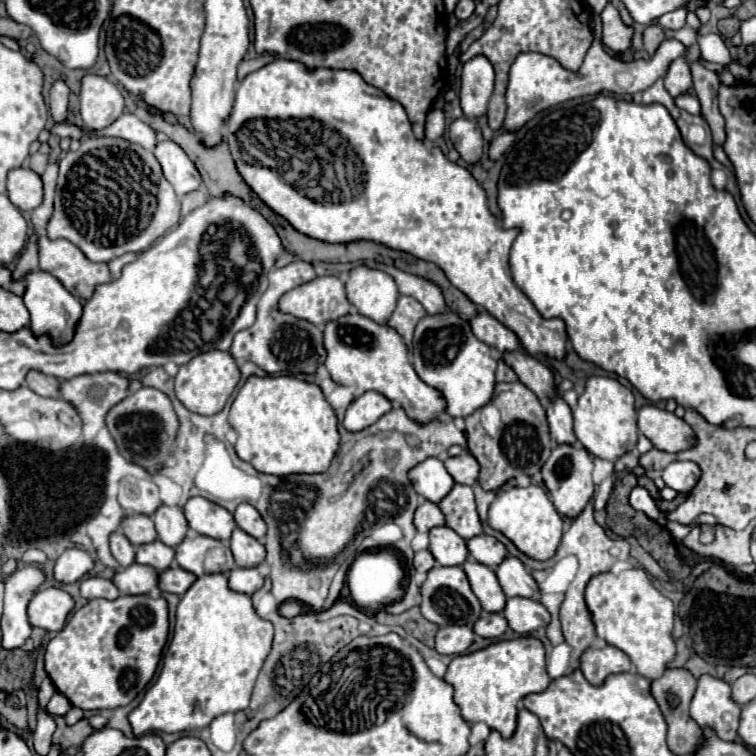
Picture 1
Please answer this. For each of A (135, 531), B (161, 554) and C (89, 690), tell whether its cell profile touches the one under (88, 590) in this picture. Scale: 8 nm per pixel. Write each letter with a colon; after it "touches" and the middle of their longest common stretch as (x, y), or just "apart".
A: apart
B: apart
C: touches (105, 598)

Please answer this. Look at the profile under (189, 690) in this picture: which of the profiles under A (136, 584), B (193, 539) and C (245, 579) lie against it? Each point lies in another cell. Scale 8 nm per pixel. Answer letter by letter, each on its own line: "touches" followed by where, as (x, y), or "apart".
A: apart
B: touches (213, 572)
C: touches (232, 588)

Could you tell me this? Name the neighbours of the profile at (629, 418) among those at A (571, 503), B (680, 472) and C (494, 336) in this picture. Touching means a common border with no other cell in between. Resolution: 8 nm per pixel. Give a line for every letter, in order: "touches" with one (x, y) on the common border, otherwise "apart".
A: touches (586, 450)
B: apart
C: apart

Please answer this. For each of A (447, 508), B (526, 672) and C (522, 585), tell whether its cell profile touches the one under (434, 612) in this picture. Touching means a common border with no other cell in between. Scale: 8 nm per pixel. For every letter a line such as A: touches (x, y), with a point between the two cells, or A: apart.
A: apart
B: apart
C: apart

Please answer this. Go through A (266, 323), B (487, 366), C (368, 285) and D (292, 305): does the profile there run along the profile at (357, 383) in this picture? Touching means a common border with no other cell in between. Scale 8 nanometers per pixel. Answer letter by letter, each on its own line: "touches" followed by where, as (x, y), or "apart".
A: touches (323, 345)
B: touches (426, 383)
C: touches (368, 317)
D: touches (337, 318)

